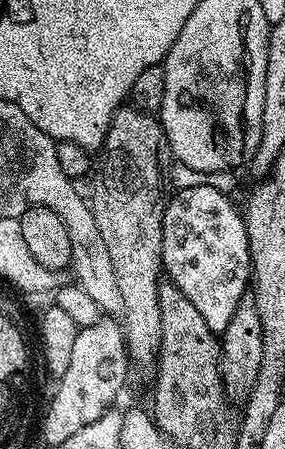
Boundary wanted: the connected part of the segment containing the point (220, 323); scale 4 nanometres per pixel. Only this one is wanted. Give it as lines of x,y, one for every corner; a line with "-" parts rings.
211,186
177,191
167,201
164,212
162,268
214,334
228,328
236,308
247,297
252,282
250,245
243,211
234,207
235,199

